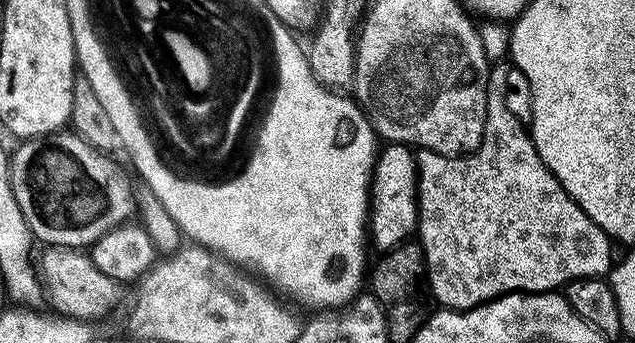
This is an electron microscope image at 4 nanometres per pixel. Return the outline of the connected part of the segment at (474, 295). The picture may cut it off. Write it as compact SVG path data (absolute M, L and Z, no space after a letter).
M495 65L490 68L490 79L487 84L487 120L483 130L483 143L477 150L469 155L452 157L450 155L438 155L432 151L420 150L417 155L419 165L419 226L417 228L417 242L423 248L423 259L427 262L427 281L430 290L435 291L439 299L444 299L447 305L475 305L480 301L497 299L508 293L551 293L556 289L566 288L574 279L597 279L606 276L612 270L611 259L612 240L602 231L590 217L583 212L581 205L565 193L561 181L553 177L553 173L541 161L541 157L535 148L535 142L531 140L528 128L506 107L507 95L503 92L502 83L507 79L507 71L503 65Z

